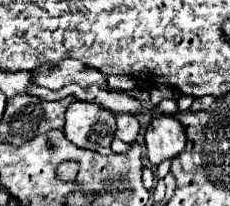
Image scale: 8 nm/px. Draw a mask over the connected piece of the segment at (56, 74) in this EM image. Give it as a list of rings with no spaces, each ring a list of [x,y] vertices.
[[[66,60],[66,62],[60,62],[58,66],[40,66],[32,72],[34,76],[34,82],[38,86],[44,86],[48,90],[60,90],[68,84],[78,84],[82,88],[88,88],[88,86],[100,86],[104,90],[108,90],[108,76],[104,76],[102,72],[96,72],[94,68],[84,68],[80,62],[76,60]]]

